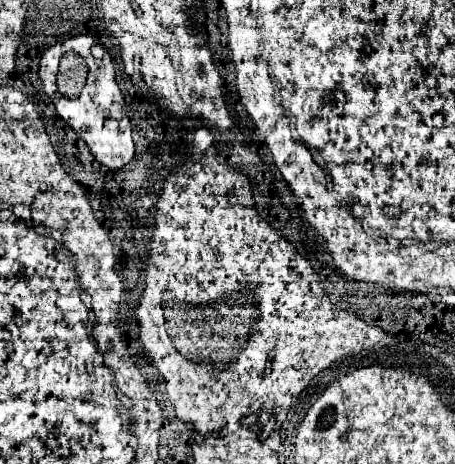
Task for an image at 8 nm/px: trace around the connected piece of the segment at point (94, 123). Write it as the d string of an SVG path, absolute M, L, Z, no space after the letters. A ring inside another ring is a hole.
M46 51L42 55L42 65L40 65L38 75L42 79L46 95L52 99L52 103L58 111L58 115L64 119L64 123L68 127L72 127L76 131L78 137L84 137L84 141L90 147L96 161L100 161L108 169L122 169L134 157L134 143L132 143L132 127L130 127L130 119L126 113L126 103L124 103L122 91L116 83L114 65L110 61L110 55L104 55L102 59L94 59L92 55L88 55L86 59L88 59L86 63L90 67L94 67L94 71L90 71L90 81L86 81L78 99L66 99L56 89L58 53L50 55L50 51Z

